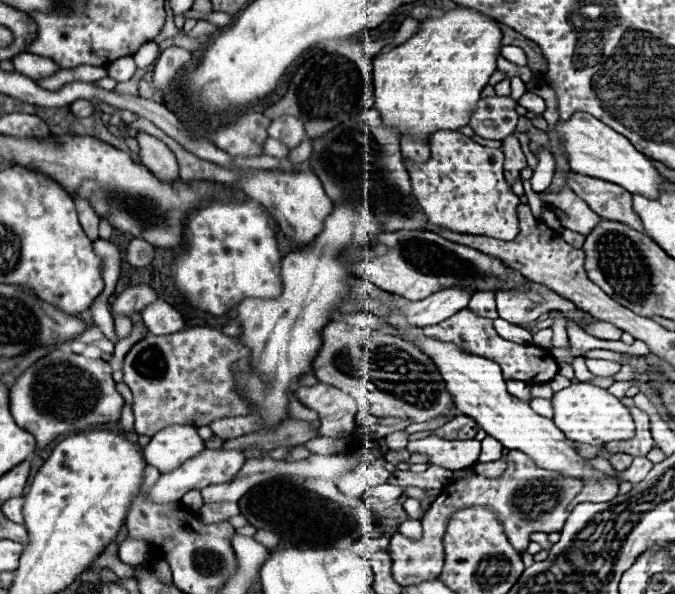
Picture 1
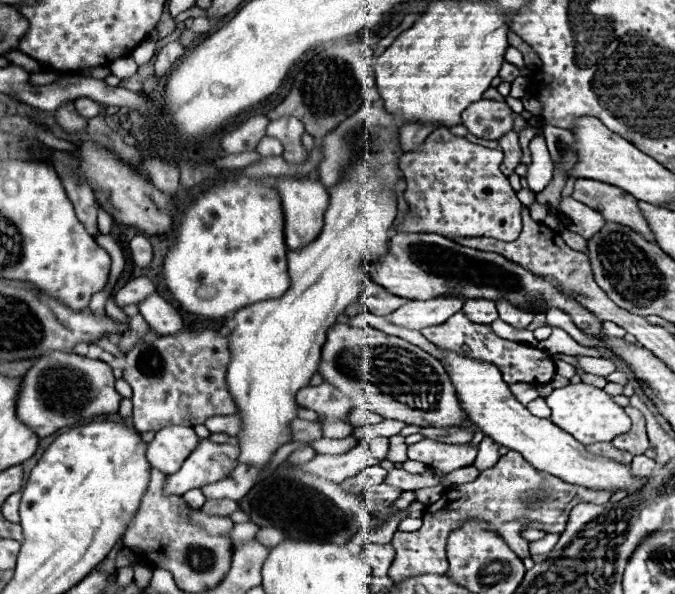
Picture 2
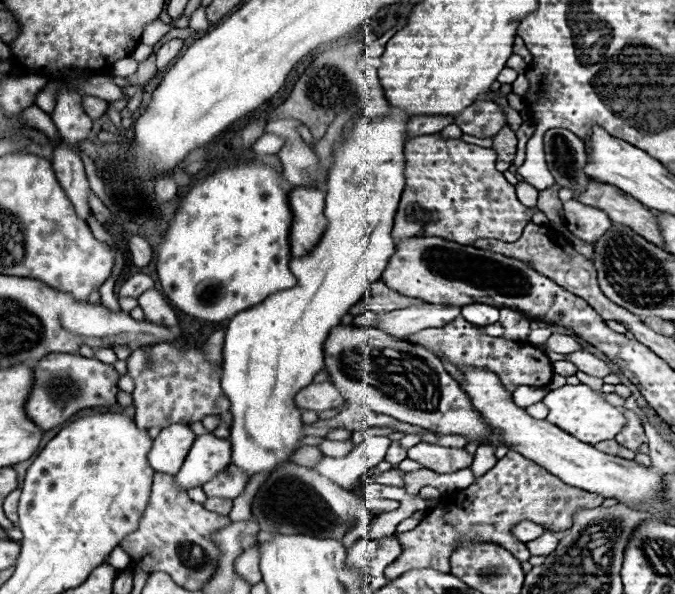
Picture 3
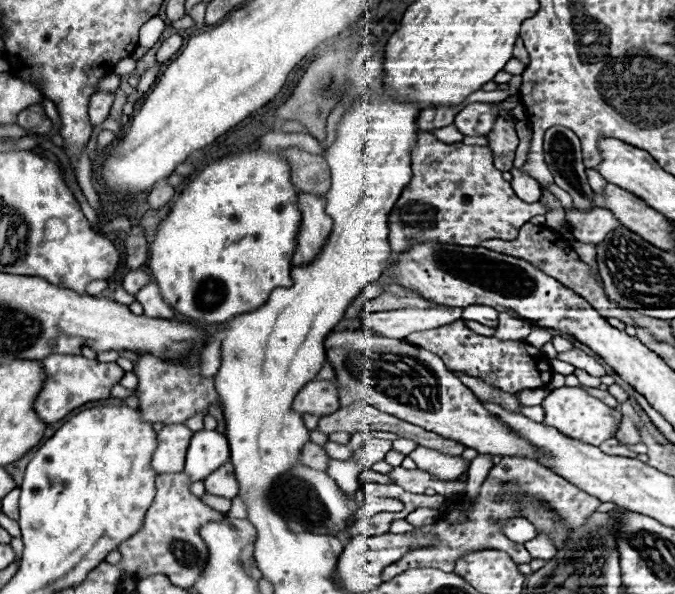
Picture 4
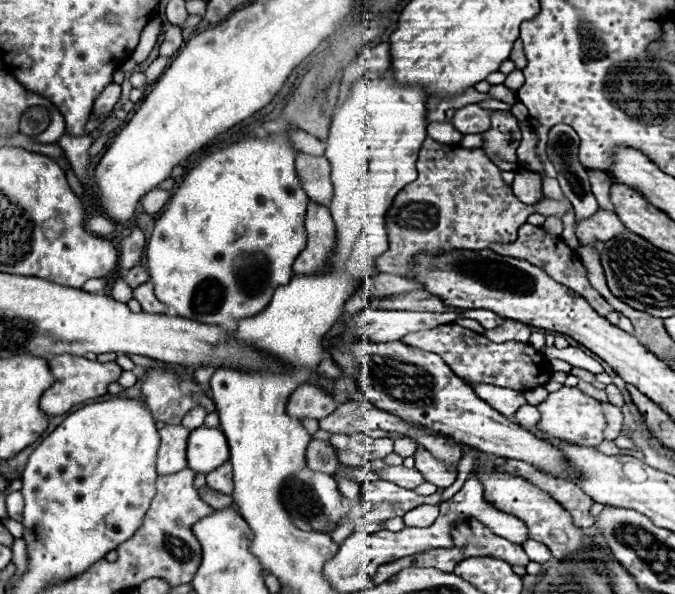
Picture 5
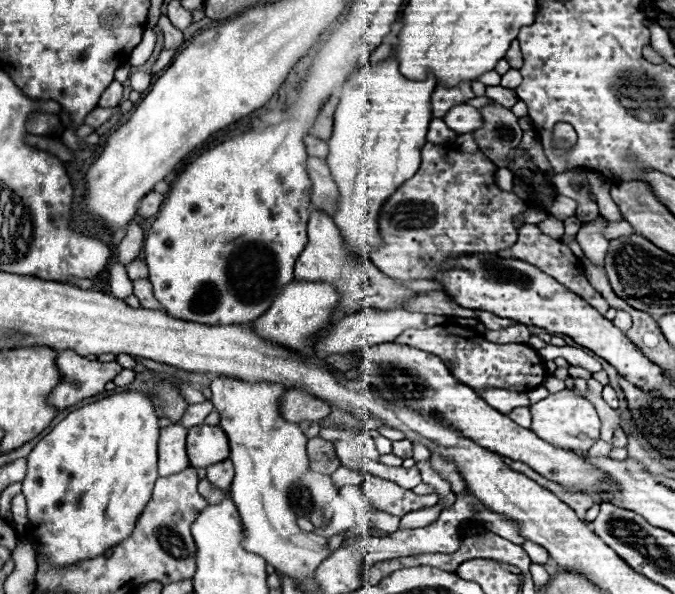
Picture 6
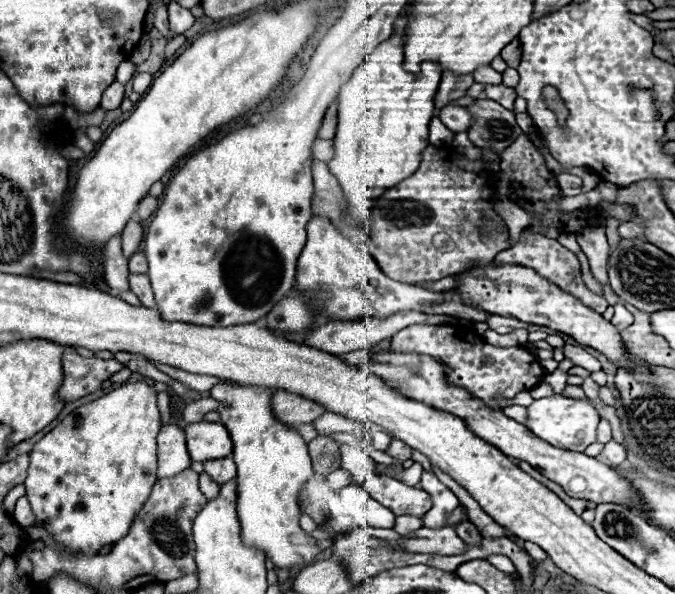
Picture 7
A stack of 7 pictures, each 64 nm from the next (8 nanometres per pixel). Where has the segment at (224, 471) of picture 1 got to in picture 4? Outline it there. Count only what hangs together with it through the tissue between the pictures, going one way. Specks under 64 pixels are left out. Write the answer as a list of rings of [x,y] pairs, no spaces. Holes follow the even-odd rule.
[[[202,430],[190,440],[184,474],[188,474],[190,482],[194,484],[208,478],[208,474],[216,472],[216,468],[224,466],[226,462],[230,462],[228,438],[216,430]]]

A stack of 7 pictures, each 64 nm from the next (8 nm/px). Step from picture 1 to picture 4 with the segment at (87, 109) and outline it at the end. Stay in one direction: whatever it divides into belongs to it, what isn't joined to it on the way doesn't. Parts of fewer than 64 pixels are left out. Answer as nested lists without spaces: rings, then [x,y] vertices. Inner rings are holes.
[[[96,92],[96,94],[92,96],[92,100],[88,102],[88,112],[90,112],[90,122],[92,122],[94,126],[106,120],[112,102],[114,102],[114,94]]]

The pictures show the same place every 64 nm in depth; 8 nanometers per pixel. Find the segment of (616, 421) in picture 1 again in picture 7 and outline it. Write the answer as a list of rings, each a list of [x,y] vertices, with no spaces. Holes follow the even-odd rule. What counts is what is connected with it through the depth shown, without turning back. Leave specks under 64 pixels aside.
[[[554,394],[548,398],[534,400],[528,406],[528,422],[526,426],[542,440],[556,448],[564,450],[574,450],[574,452],[584,452],[592,442],[596,442],[596,428],[598,428],[600,416],[596,408],[590,402],[584,400],[574,400],[562,394]]]

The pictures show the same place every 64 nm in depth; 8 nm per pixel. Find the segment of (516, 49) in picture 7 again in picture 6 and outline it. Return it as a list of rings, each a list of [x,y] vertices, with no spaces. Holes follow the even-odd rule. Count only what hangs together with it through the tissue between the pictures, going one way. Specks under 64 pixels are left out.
[[[518,40],[512,42],[510,50],[506,52],[506,60],[508,60],[508,62],[512,64],[512,68],[516,68],[516,70],[520,70],[520,66],[524,64],[524,60],[522,60],[522,52],[520,52],[520,46],[518,46]]]

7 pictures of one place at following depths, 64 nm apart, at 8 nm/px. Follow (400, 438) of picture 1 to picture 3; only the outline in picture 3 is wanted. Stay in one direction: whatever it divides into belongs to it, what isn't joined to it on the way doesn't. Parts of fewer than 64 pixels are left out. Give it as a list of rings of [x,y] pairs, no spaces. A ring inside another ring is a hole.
[[[392,440],[392,446],[386,452],[386,462],[390,462],[392,466],[398,466],[404,458],[406,458],[406,450],[398,444],[398,440]]]

